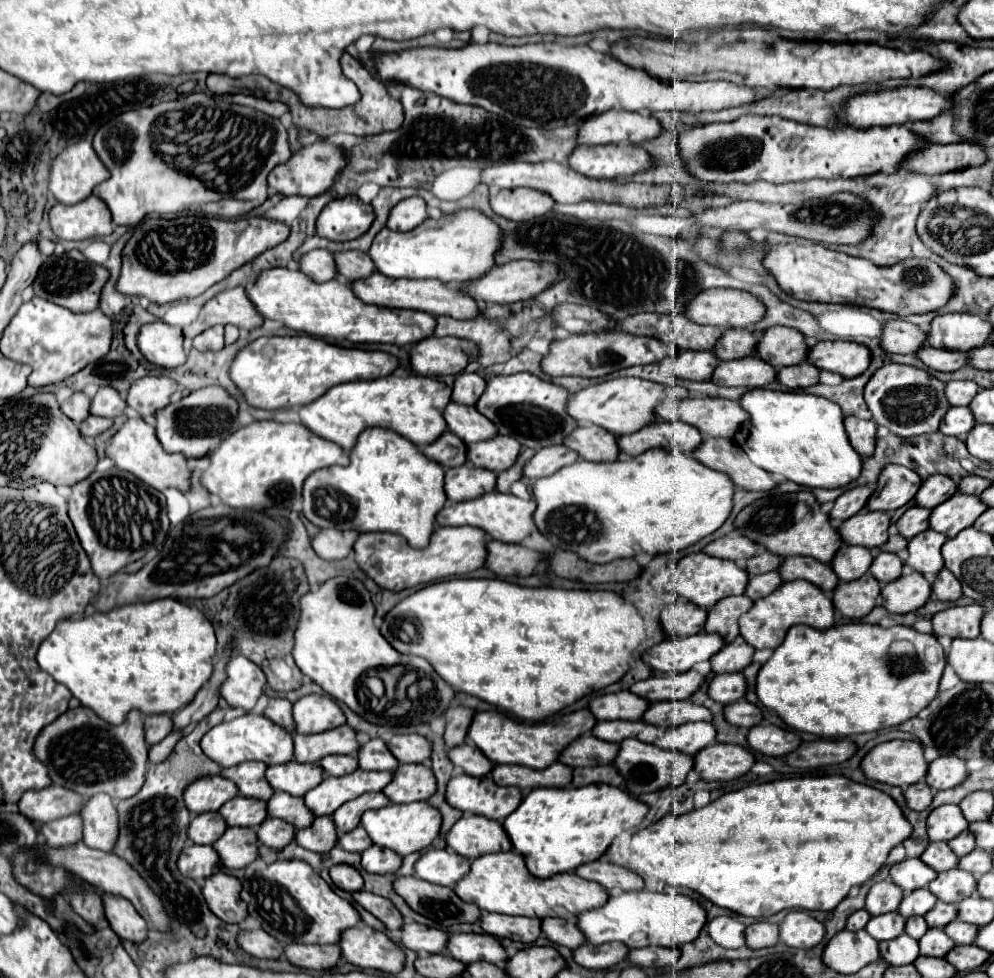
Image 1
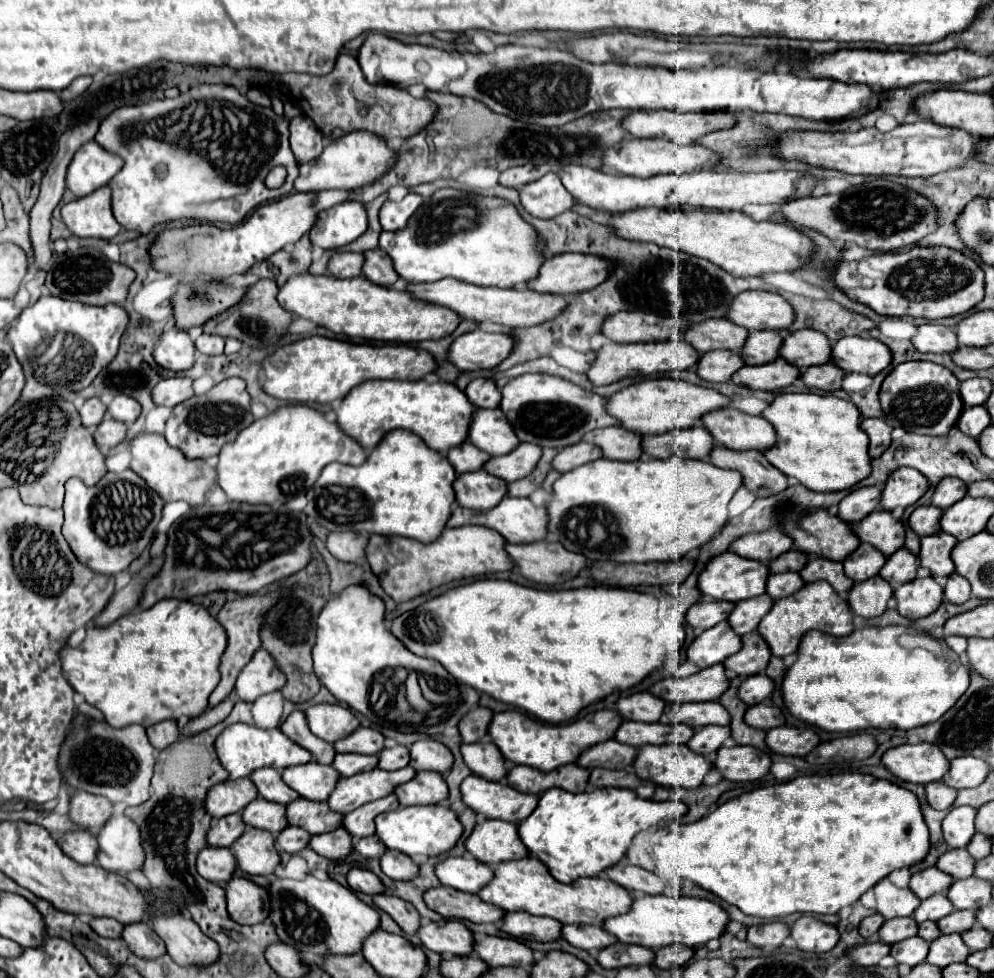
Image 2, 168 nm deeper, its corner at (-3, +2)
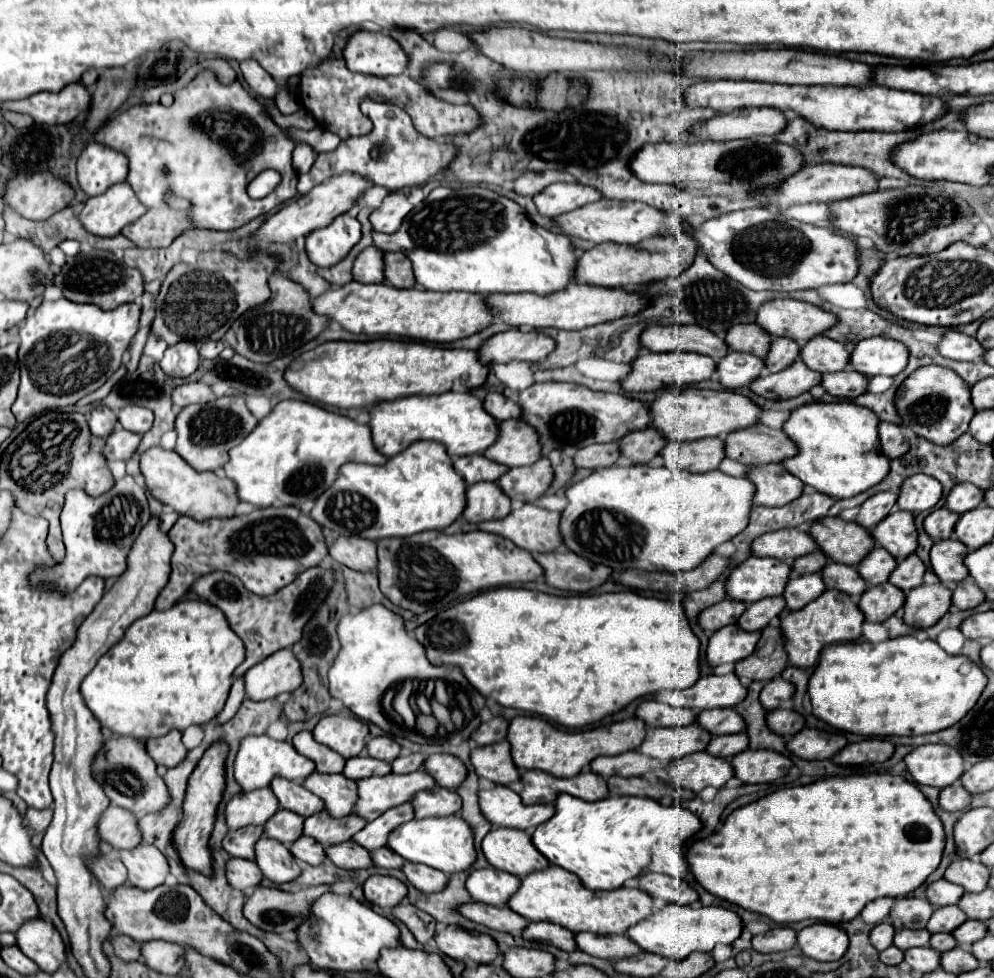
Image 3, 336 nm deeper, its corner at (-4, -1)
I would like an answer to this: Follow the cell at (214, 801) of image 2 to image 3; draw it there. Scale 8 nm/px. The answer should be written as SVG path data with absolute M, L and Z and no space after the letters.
M256 789L236 795L226 805L226 823L230 829L242 829L248 825L266 825L280 809L280 803L272 789Z

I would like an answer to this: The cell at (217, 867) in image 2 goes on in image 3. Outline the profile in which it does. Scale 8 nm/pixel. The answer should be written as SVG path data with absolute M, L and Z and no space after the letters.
M232 859L228 863L228 873L226 873L228 881L232 883L232 887L250 893L254 887L260 885L260 881L264 879L260 867L254 861L248 859Z

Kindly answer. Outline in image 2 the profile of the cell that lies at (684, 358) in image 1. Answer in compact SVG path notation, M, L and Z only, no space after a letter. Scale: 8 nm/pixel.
M707 352L701 354L697 360L697 376L707 382L727 382L733 372L737 372L743 366L743 360L739 360L737 352Z

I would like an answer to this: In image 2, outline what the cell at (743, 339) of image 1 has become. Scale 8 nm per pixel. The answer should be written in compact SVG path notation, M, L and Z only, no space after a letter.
M757 330L749 332L745 346L739 350L739 356L745 364L765 364L777 358L777 350L783 342L783 336L775 330Z

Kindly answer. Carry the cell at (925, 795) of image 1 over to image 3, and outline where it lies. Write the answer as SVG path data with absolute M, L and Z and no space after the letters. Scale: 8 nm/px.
M954 783L940 791L940 807L946 811L964 811L970 807L972 795L960 787L960 783Z

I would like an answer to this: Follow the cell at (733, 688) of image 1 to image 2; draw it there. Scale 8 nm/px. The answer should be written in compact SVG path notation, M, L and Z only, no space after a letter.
M755 674L755 676L747 676L743 678L737 696L741 702L745 702L747 706L751 704L759 704L763 700L767 700L773 692L773 682L765 676L765 674Z

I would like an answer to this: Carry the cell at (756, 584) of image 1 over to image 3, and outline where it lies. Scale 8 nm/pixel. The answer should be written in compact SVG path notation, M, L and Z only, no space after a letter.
M820 573L794 577L794 579L788 581L788 587L784 591L786 609L798 611L804 605L808 605L810 601L814 601L816 597L820 597L824 591L826 591L826 585L824 585Z

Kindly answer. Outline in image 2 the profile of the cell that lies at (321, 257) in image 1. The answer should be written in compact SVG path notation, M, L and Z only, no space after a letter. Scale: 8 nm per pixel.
M333 252L327 264L327 274L335 278L353 278L361 276L361 264L363 256L353 254L353 252Z

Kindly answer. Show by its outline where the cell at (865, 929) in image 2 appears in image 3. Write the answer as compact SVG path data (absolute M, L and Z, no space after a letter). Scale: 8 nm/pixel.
M880 923L880 925L876 925L874 929L872 929L872 933L870 933L870 943L878 949L878 951L884 951L884 949L888 949L890 945L892 945L892 939L894 939L894 927L890 925L890 923Z

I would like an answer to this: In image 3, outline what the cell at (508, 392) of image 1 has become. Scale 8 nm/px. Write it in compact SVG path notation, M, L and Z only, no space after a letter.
M534 383L520 393L518 405L522 407L522 419L538 431L544 451L566 447L582 449L594 443L620 441L624 435L652 425L648 405L642 401L618 393L592 391L572 383Z

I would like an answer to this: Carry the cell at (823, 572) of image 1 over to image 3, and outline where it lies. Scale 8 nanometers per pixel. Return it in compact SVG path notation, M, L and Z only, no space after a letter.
M834 561L822 569L822 577L824 577L828 589L838 589L852 597L860 597L868 587L866 581L860 577L860 573L854 567L834 563Z

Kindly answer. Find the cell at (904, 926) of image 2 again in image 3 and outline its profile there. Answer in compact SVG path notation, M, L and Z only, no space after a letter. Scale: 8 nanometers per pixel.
M904 929L894 935L894 945L902 951L912 947L928 947L928 941L930 941L930 933L926 929L920 929L920 931Z

